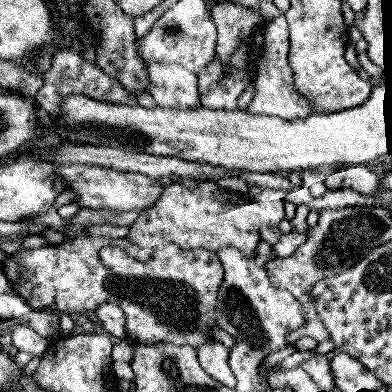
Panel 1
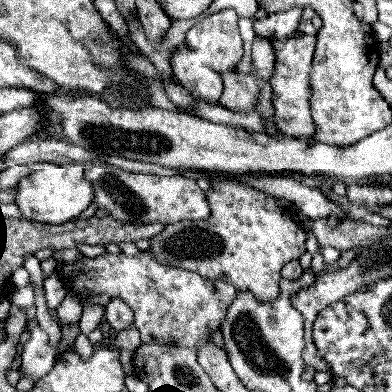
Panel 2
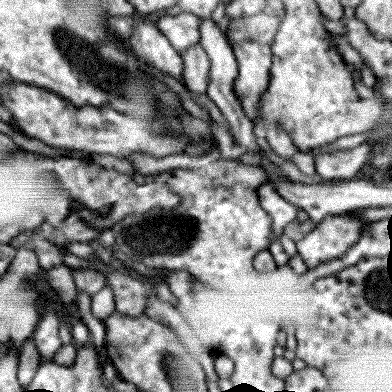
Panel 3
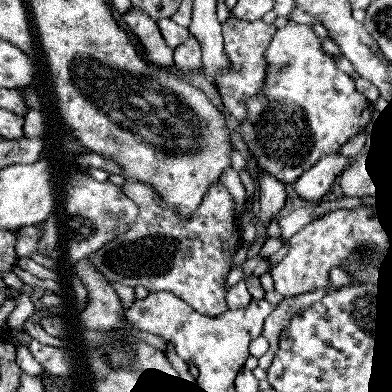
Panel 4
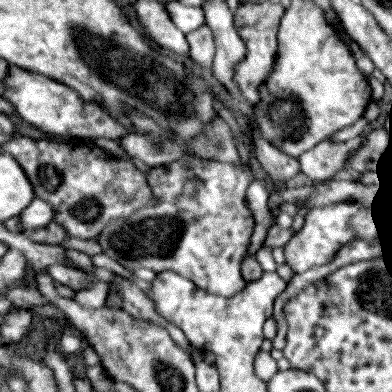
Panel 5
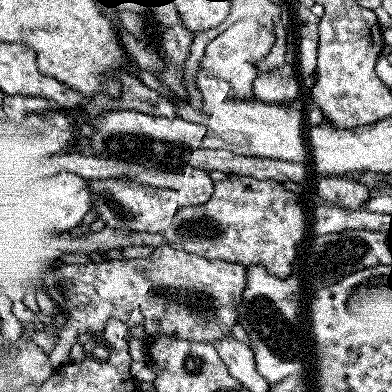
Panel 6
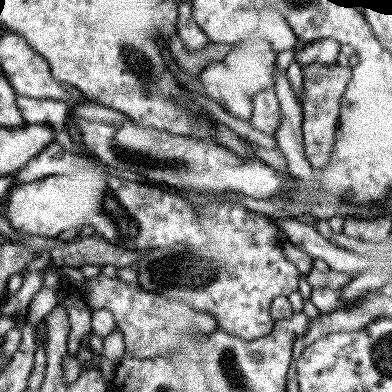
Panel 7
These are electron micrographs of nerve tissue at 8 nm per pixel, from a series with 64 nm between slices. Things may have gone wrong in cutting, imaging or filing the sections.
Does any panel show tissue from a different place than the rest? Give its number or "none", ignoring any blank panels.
none

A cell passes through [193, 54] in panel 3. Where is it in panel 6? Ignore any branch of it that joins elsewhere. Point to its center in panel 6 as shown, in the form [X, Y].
[282, 87]

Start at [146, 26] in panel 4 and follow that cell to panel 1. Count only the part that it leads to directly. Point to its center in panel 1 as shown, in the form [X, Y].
[176, 89]

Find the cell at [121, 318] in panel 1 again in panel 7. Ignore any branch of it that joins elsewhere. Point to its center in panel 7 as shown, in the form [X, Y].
[103, 321]

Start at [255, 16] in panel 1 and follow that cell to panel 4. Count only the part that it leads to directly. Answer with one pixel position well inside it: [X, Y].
[252, 6]

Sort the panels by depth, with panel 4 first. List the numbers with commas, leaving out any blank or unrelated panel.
4, 5, 3, 7, 2, 6, 1

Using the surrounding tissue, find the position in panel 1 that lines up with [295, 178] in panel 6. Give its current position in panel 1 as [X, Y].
[235, 179]

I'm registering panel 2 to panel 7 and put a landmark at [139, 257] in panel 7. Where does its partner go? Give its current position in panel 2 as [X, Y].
[145, 236]

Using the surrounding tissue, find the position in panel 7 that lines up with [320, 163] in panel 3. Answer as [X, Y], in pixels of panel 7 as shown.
[346, 222]

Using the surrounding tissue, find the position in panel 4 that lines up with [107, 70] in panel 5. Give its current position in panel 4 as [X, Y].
[91, 89]

